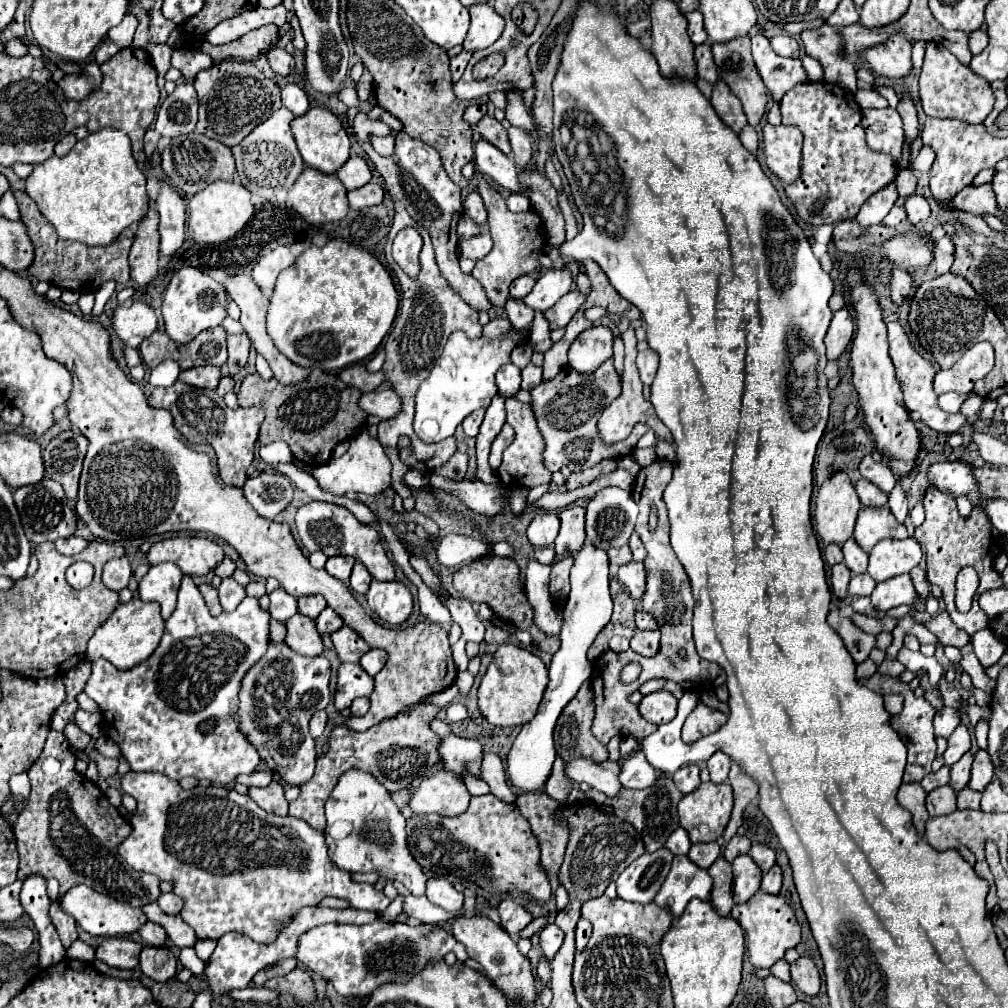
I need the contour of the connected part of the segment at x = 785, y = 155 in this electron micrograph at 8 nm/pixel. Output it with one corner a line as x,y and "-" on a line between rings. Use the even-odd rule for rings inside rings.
764,125
764,155
768,171
784,183
800,175
802,135
798,127

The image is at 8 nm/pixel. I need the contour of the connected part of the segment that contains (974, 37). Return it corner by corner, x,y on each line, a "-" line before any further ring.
974,31
970,33
970,51
972,55
976,53
982,53
982,49
988,45
988,35
982,33
982,31

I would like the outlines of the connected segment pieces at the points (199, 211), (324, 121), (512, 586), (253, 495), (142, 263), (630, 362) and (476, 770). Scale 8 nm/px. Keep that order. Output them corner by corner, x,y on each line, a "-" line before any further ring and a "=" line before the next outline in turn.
214,181
188,201
188,229
196,243
222,243
244,229
252,217
250,191
234,181
=
312,107
308,113
294,117
292,133
304,163
322,173
336,173
350,157
350,137
346,133
346,127
334,113
324,107
=
484,555
484,557
464,565
462,569
458,569
454,573
454,589
460,593
460,597
464,597
472,603
488,603
500,619
512,619
512,623
516,623
518,629
530,631
534,635
536,643
538,643
538,649
552,655
560,647
558,635
548,637
546,633
542,633
536,627
532,605
528,603
528,597
526,597
524,587
520,583
520,567
514,561
502,559
502,557
496,557
496,555
=
262,473
258,477
250,477
242,485
242,491
254,511
266,519
274,519
294,497
290,479
278,473
=
148,209
144,219
138,223
138,231
134,235
134,243
128,257
130,275
140,287
150,283
158,273
158,247
158,211
=
628,327
628,329
622,333
622,341
624,341
624,347
626,347
624,373
622,373
622,393
620,393
620,397
616,397
616,399
603,410
598,420
598,435
604,440
605,444
611,445
626,439
635,424
645,423
656,433
658,439
664,439
664,441
670,441
670,443
672,443
670,431
668,431
668,429
664,427
664,423
656,417
654,407
643,397
643,384
640,383
640,375
638,375
638,369
636,369
636,357
638,354
637,338
636,335
634,335
634,329
632,329
632,327
=
450,733
440,739
438,753
440,753
442,767
446,771
452,771
454,775
458,775
460,781
464,781
466,771
472,777
480,779
484,745
478,739
464,739
464,737

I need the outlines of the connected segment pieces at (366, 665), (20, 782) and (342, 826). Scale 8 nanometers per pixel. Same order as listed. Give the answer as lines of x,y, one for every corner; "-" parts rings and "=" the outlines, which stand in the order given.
370,649
360,657
360,665
368,675
376,675
386,663
386,651
382,649
=
28,771
26,773
18,773
10,779
10,795
20,795
20,797
28,797
30,793
30,781
28,781
=
350,769
346,771
338,785
332,789
326,801
326,845
330,859
348,873
368,873
378,871
392,877
414,895
424,895
426,875
420,871
418,863
412,859
406,845
406,819
398,811
390,793
382,783
372,779
370,773

